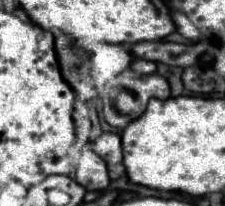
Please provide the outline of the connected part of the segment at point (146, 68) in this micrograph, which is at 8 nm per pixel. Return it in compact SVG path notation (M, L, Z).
M133 58L133 62L131 62L131 68L133 68L135 72L139 72L141 75L153 74L157 70L155 62L141 60L141 58Z

